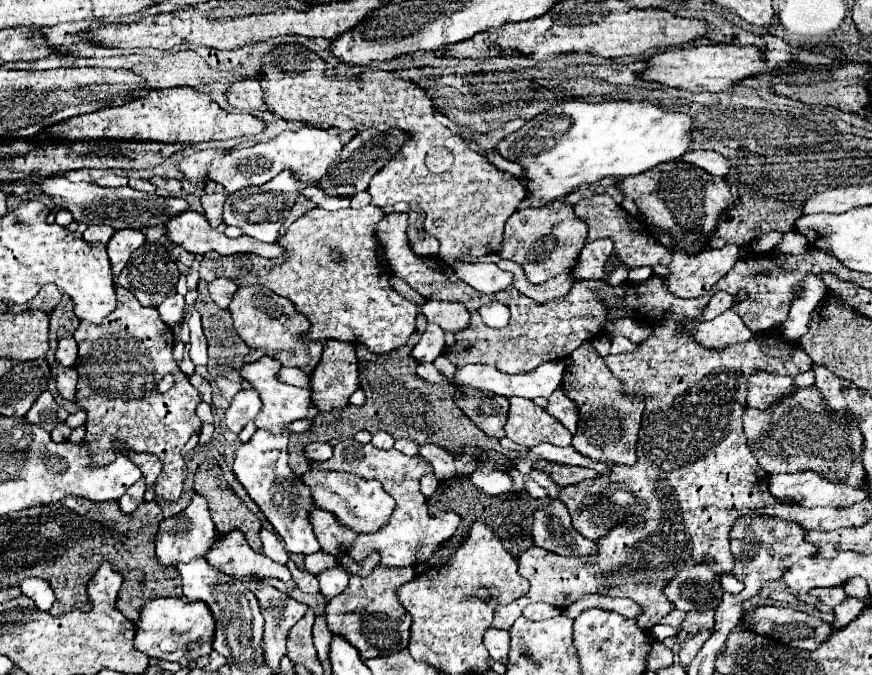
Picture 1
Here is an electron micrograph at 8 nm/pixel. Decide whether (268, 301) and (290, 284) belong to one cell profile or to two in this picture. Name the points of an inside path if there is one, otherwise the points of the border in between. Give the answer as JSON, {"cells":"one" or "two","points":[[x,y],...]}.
{"cells":"two","points":[[238,287],[256,284],[265,285],[273,293],[289,299],[295,306],[295,309],[301,315],[304,315],[308,321]]}

